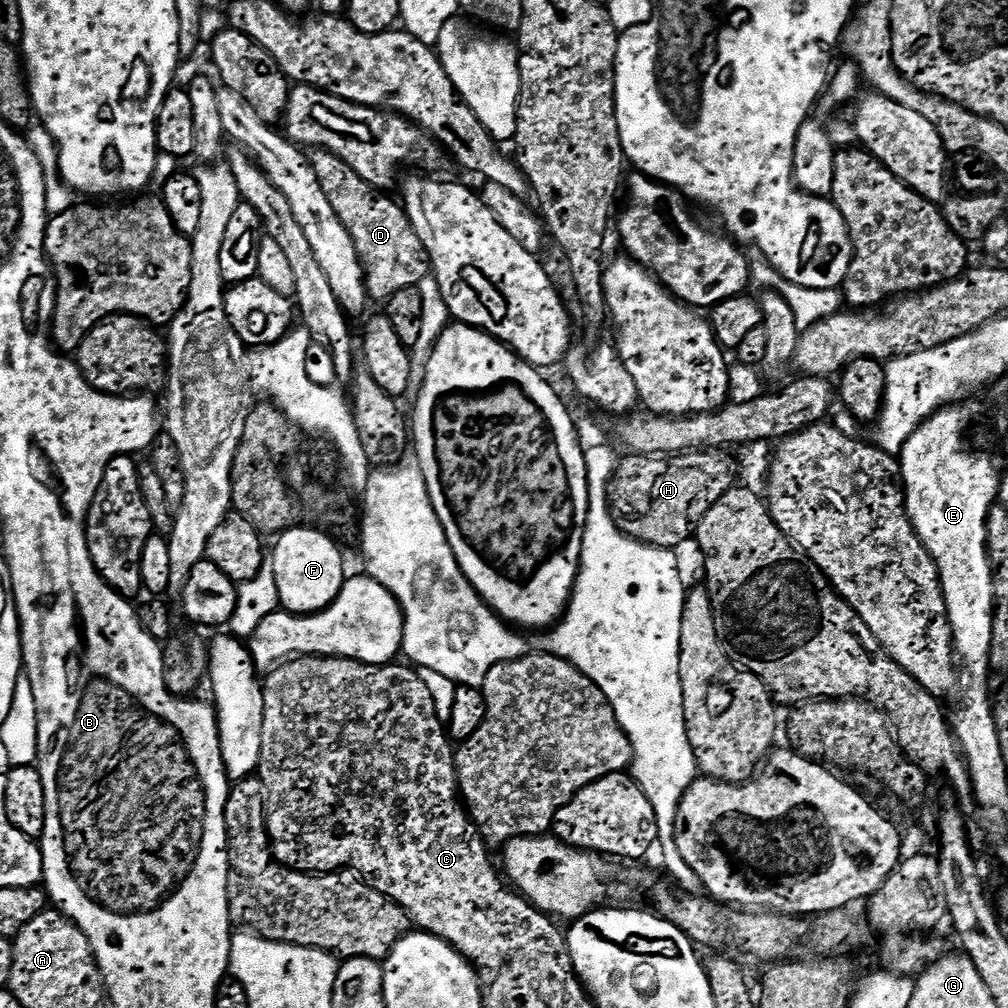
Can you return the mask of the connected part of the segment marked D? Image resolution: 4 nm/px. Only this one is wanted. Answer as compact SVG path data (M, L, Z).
M317 148L311 153L312 169L318 174L322 194L334 206L334 214L352 235L352 241L360 255L364 267L364 278L369 297L373 301L387 302L398 290L419 286L430 274L428 252L422 246L408 213L399 203L391 200L391 195L374 189L367 184L342 158L325 148Z

